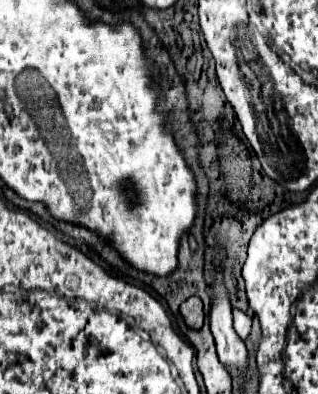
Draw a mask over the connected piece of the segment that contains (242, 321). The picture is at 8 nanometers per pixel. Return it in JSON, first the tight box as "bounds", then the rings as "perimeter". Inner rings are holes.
{"bounds":[234,309,252,339],"perimeter":[[[234,309],[234,331],[238,333],[240,339],[246,339],[246,337],[248,337],[250,325],[252,325],[252,319],[250,319],[248,315],[244,315],[242,311]]]}

